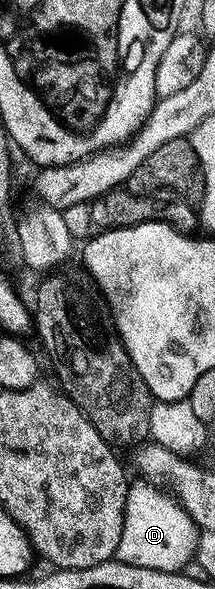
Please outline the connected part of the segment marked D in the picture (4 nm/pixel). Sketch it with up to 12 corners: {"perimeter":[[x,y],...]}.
{"perimeter":[[129,486],[124,565],[174,573],[198,528],[171,494]]}

